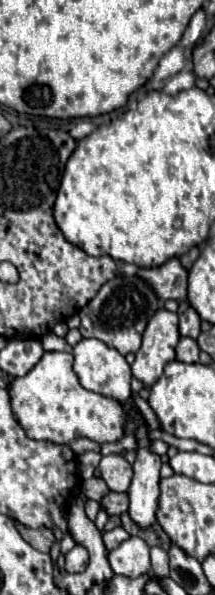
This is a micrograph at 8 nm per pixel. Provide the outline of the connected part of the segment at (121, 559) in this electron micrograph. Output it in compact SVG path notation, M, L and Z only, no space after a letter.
M133 536L121 542L113 552L109 552L109 564L115 574L127 578L139 578L141 574L151 572L151 558L149 558L149 544Z

